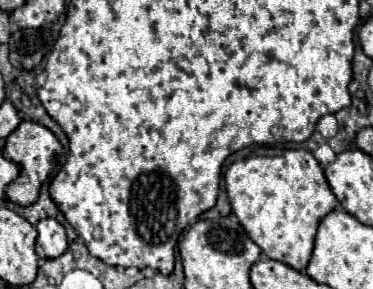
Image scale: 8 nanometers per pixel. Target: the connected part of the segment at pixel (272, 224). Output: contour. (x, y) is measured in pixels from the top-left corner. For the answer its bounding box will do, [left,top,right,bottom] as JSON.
[226,148,338,272]

